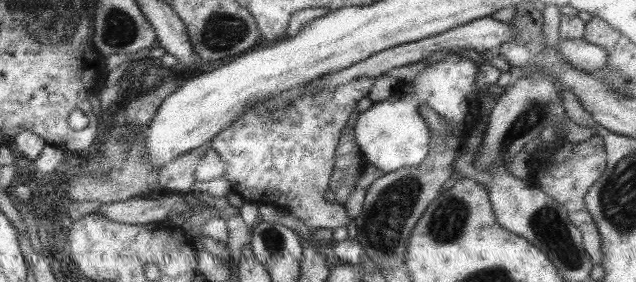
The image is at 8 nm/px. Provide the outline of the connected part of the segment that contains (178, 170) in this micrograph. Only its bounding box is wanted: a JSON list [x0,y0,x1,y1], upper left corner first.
[158,142,212,193]

